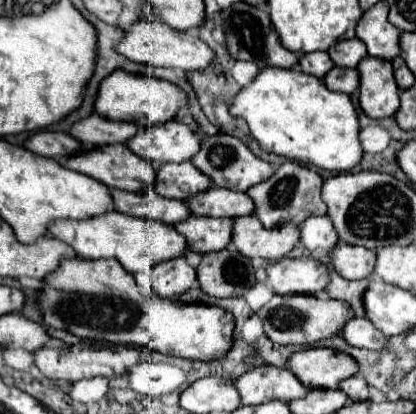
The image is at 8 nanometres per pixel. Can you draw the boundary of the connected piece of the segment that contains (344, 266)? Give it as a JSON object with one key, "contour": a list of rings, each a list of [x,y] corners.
{"contour":[[[337,243],[329,251],[333,269],[345,279],[365,279],[375,267],[375,253],[355,245]]]}

